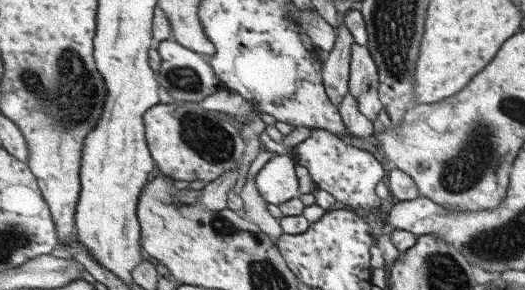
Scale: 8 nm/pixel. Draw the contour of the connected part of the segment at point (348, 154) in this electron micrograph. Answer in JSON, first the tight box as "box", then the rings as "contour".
{"box":[294,128,385,212],"contour":[[[311,128],[311,135],[294,149],[297,164],[309,171],[309,176],[316,183],[317,189],[324,189],[336,201],[353,209],[365,209],[370,212],[379,209],[381,200],[375,195],[377,183],[383,179],[385,171],[381,163],[367,151],[346,145],[339,137],[326,130]]]}

